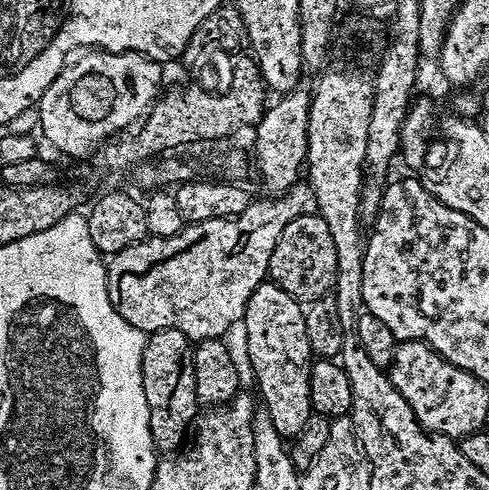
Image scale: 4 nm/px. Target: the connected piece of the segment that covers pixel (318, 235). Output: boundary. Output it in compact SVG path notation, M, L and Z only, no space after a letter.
M321 215L295 217L287 229L279 233L279 241L271 253L268 278L302 305L332 292L337 284L337 254L335 241L331 241L331 229L327 229L327 221L323 221Z

